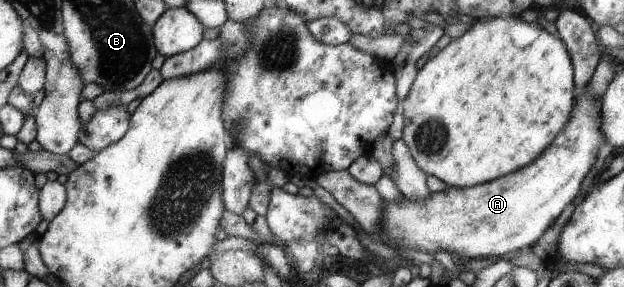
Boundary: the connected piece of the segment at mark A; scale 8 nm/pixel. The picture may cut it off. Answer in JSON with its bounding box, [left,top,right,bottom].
[384,84,604,261]

